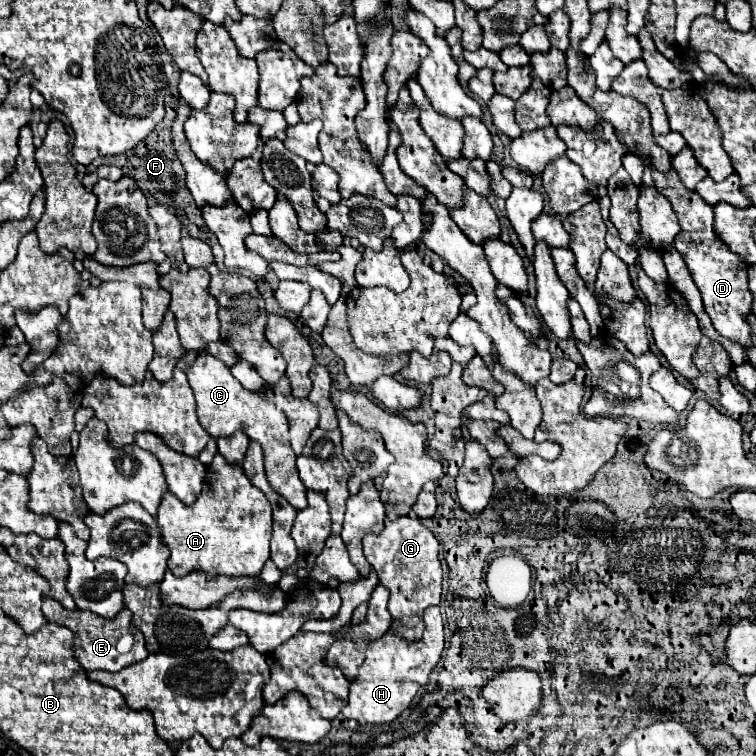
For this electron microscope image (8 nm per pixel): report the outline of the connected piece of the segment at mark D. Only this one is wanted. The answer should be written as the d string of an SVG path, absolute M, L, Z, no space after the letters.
M670 172L668 176L660 176L660 174L652 174L654 176L654 184L656 188L668 196L668 200L672 202L672 208L678 214L680 226L682 226L682 234L676 236L674 248L682 254L692 280L696 282L702 300L704 300L704 310L712 320L712 326L716 328L716 332L720 336L724 336L730 342L736 342L740 346L744 346L748 350L750 342L752 342L752 330L746 322L746 318L752 314L752 292L748 288L748 278L746 278L746 262L736 256L734 252L730 252L730 248L720 242L720 238L716 236L714 230L714 210L712 206L704 204L704 200L700 200L700 196L688 188L684 188L684 184L680 184L680 178L676 176L676 172Z

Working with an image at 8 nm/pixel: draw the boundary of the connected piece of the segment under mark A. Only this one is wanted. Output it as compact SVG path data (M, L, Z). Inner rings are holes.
M216 454L208 466L204 488L202 488L202 494L198 496L198 500L192 506L186 506L180 500L176 500L176 496L166 492L162 496L156 520L162 528L162 540L172 550L172 554L168 558L168 568L176 576L184 576L194 570L206 572L208 580L212 580L214 576L220 576L220 574L234 576L234 578L258 576L264 562L270 558L270 536L272 536L270 504L268 504L264 492L260 492L260 488L256 488L248 480L242 466L228 464L224 460L224 456L220 456L220 454Z

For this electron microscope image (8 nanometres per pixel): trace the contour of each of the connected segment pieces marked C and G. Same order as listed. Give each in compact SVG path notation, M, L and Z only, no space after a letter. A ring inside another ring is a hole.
M206 352L198 354L196 362L188 368L186 376L198 402L198 418L202 428L214 438L242 430L250 438L258 440L264 450L264 468L270 486L280 492L296 510L302 510L306 506L306 486L298 478L298 470L294 466L296 454L290 448L288 440L288 420L284 412L274 404L274 390L262 388L256 392L248 392L238 384L221 360L208 356Z
M402 516L394 522L386 520L380 534L364 536L364 556L376 568L380 584L390 590L388 610L394 620L400 620L406 636L406 632L414 630L414 626L422 620L422 612L428 606L440 604L442 568L438 560L438 540L416 516Z

